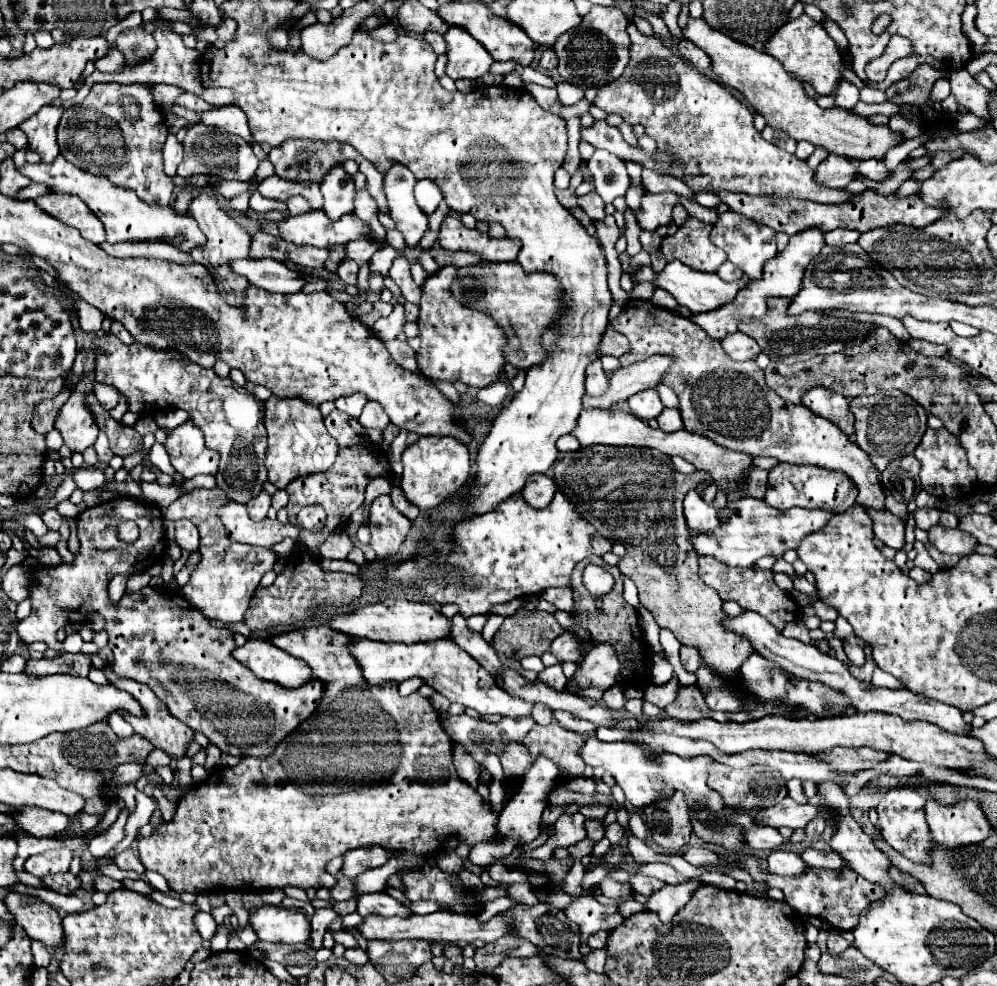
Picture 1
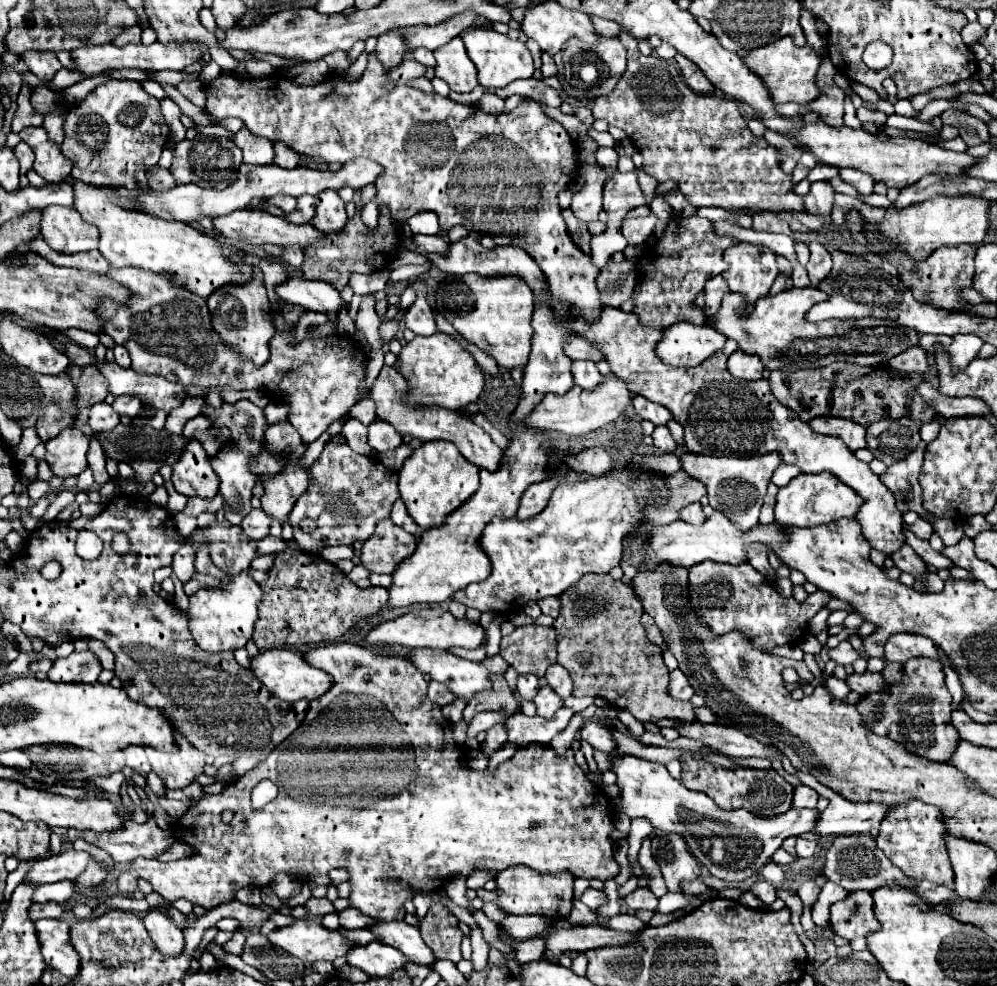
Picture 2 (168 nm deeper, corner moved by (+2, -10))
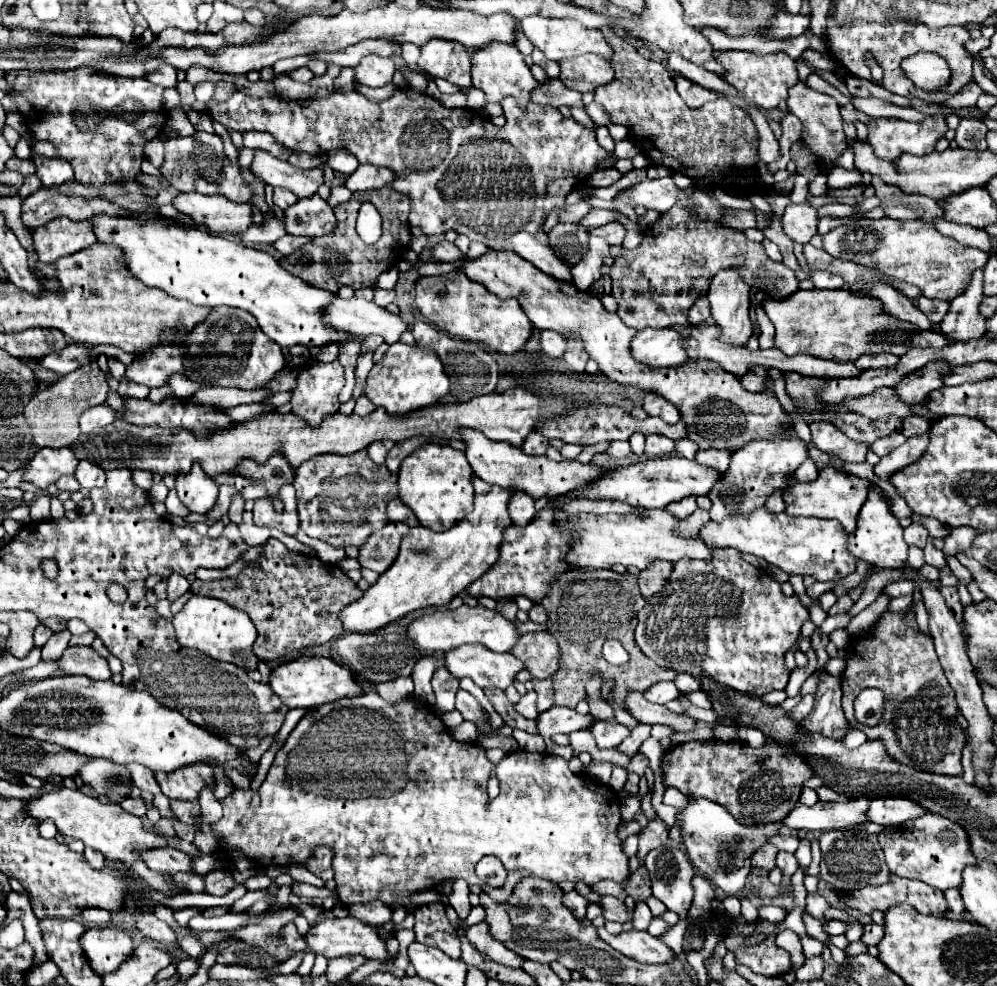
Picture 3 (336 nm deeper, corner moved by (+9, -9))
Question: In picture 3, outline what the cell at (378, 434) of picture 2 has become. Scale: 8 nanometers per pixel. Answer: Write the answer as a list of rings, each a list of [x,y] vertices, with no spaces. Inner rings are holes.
[[[380,440],[380,442],[370,444],[370,446],[366,448],[366,452],[368,452],[368,456],[370,456],[376,464],[384,464],[386,454],[388,454],[388,450],[390,450],[392,446],[394,446],[394,442],[390,442],[390,440]]]

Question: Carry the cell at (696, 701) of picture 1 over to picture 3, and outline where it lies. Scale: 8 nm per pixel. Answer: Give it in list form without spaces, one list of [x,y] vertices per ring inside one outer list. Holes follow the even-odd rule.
[[[568,570],[556,578],[548,594],[540,600],[540,604],[548,612],[548,630],[558,640],[562,650],[560,670],[552,676],[552,684],[556,690],[558,706],[576,706],[578,700],[586,696],[586,680],[594,674],[600,674],[604,680],[616,680],[616,690],[612,692],[618,706],[624,706],[624,698],[632,692],[644,692],[648,686],[656,682],[656,676],[674,678],[672,670],[664,670],[656,666],[648,656],[640,652],[634,642],[636,614],[646,604],[640,590],[638,578],[634,574],[616,574],[612,570]],[[608,638],[616,638],[630,654],[630,662],[624,666],[612,666],[602,656],[602,644]]]

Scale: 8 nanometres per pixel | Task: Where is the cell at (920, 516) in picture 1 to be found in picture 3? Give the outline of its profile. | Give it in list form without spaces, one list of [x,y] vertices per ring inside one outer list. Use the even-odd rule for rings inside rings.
[[[910,524],[908,528],[904,528],[904,540],[908,542],[908,546],[918,546],[924,548],[926,540],[928,540],[928,530],[922,524]]]

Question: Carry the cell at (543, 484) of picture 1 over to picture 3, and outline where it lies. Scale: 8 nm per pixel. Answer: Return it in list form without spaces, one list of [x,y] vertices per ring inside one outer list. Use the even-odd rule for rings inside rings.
[[[514,490],[512,498],[508,502],[508,514],[510,514],[512,524],[516,524],[516,526],[530,524],[534,520],[534,516],[536,516],[534,500],[528,498],[528,494],[524,494],[520,490]]]

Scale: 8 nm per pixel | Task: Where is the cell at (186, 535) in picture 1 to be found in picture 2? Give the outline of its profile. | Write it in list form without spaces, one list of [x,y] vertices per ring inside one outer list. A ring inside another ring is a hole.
[[[183,543],[179,551],[173,555],[173,571],[185,583],[195,573],[195,547],[191,543]]]

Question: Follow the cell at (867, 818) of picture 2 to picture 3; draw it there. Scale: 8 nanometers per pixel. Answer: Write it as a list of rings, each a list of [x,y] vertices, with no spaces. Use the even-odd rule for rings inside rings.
[[[874,798],[868,808],[870,822],[882,826],[898,826],[900,822],[918,818],[928,810],[910,798]]]

